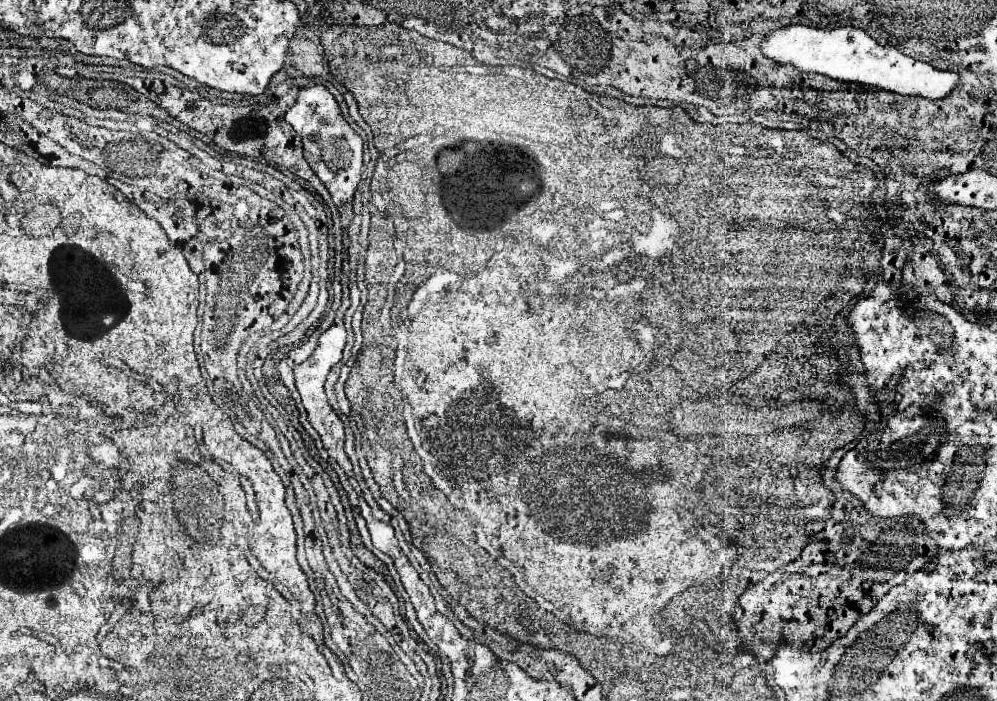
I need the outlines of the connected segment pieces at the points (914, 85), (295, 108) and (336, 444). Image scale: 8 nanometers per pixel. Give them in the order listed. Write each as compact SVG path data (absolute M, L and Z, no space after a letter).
M788 25L772 31L764 39L764 55L778 63L790 63L800 71L814 71L836 81L870 85L884 91L922 97L930 101L948 97L960 83L958 73L940 71L930 63L916 61L892 47L882 47L866 31L854 29L854 27L838 27L832 31L826 31L826 29L814 29L806 25Z
M312 85L304 87L298 93L296 103L288 109L284 117L294 131L302 137L304 145L304 157L316 177L324 183L324 187L330 191L332 201L336 209L340 211L342 229L348 229L348 223L352 221L352 197L356 191L356 185L360 181L360 169L362 169L362 139L356 135L356 131L344 121L340 107L332 93L324 85Z
M340 307L338 313L336 313L334 323L318 337L318 345L316 345L314 353L304 363L294 367L294 379L296 379L296 389L298 389L300 397L302 397L302 405L304 405L306 413L308 413L310 425L318 431L318 435L320 435L320 439L324 443L324 449L328 451L328 455L346 471L346 475L350 475L352 463L350 463L350 459L344 453L344 425L338 419L336 411L328 405L328 399L326 399L326 393L324 393L324 381L326 381L328 371L342 359L342 349L344 349L344 343L346 343L344 313L346 313L346 309Z

